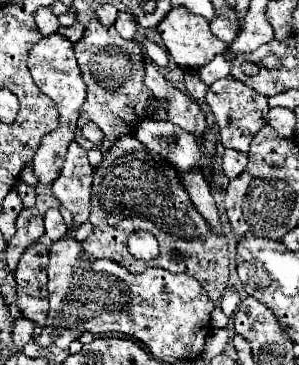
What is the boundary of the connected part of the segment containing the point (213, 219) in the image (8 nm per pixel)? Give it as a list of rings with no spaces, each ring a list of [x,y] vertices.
[[[190,168],[188,172],[182,174],[182,182],[184,182],[186,192],[190,194],[190,200],[192,200],[194,208],[198,210],[198,214],[202,214],[202,218],[210,226],[212,234],[224,236],[224,226],[220,222],[214,198],[210,194],[210,186],[206,184],[204,176],[200,176],[200,172],[196,168]]]

